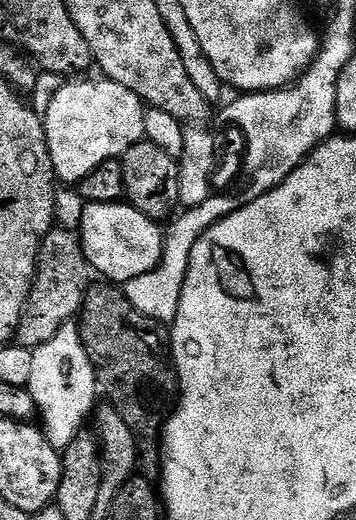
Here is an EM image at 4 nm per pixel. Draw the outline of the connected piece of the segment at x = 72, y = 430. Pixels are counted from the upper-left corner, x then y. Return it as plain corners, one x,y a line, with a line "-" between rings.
74,321
65,325
45,344
35,350
33,356
33,376
26,389
30,390
38,421
44,436
53,444
53,448
62,452
84,429
83,421
92,417
97,405
97,383
95,369
81,344
79,327

